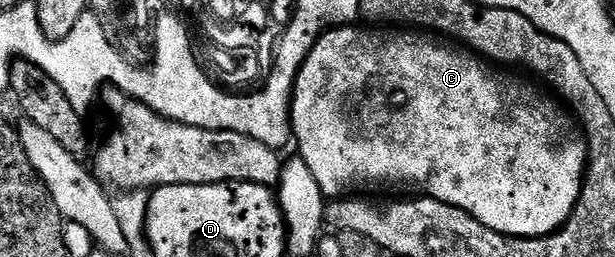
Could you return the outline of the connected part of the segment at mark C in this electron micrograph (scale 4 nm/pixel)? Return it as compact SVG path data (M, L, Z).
M342 26L322 34L315 42L311 54L307 54L297 75L297 86L293 89L291 119L292 139L295 144L297 140L296 155L303 162L307 162L307 170L315 174L315 182L319 182L319 190L326 198L341 198L346 194L356 193L353 192L356 188L361 188L372 180L390 180L393 184L406 184L407 187L414 188L417 191L414 193L422 197L455 206L471 214L483 226L504 236L518 238L551 236L569 221L569 215L573 213L577 199L581 197L581 185L585 183L587 141L578 121L552 95L544 96L535 85L528 84L517 76L508 76L505 73L508 71L494 70L486 66L472 51L462 50L448 43L436 44L435 41L428 40L428 38L433 39L428 35L418 34L413 30L386 30L381 26L357 27Z

